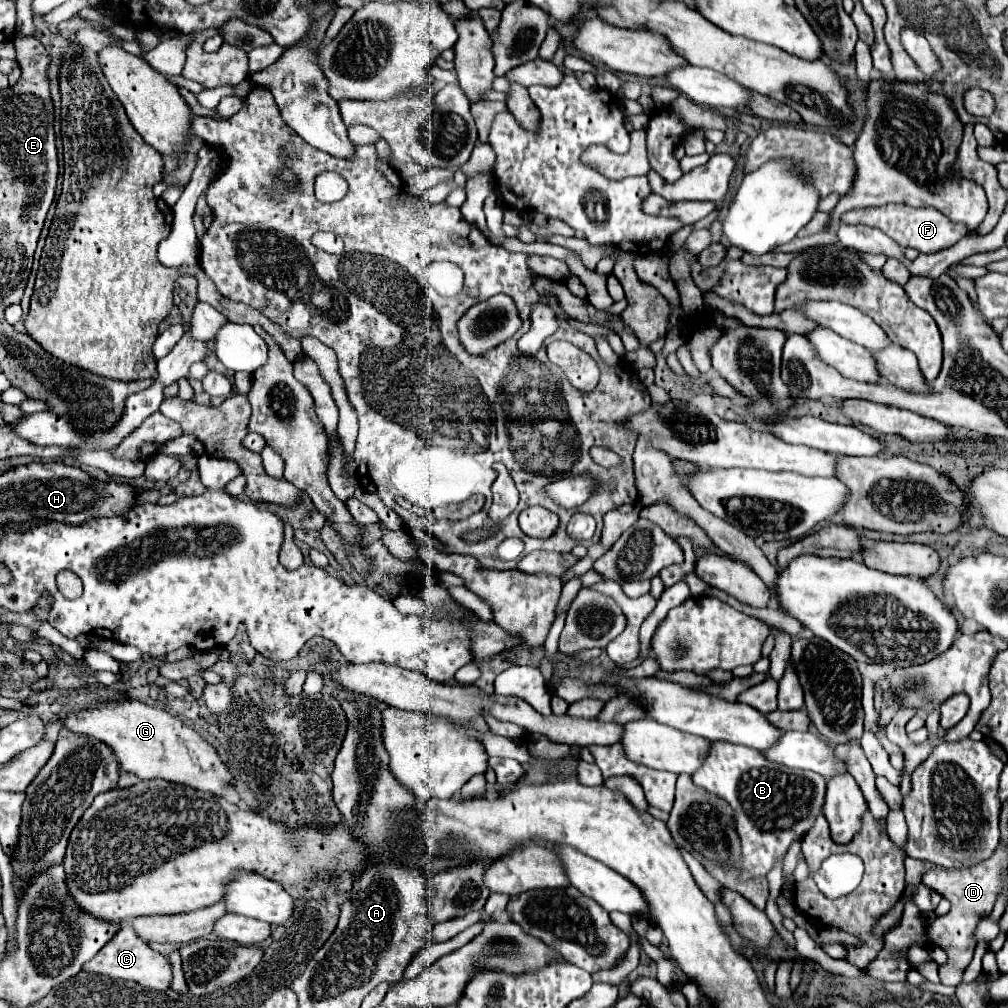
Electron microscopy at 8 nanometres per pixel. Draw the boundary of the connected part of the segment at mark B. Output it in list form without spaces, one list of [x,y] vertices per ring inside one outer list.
[[[713,742],[713,748],[705,760],[705,764],[693,774],[693,782],[707,792],[717,794],[729,806],[733,808],[733,828],[739,836],[741,842],[741,856],[743,856],[743,872],[739,876],[741,882],[767,876],[767,872],[787,854],[791,844],[795,840],[801,840],[805,832],[813,826],[813,820],[823,814],[823,804],[825,804],[825,788],[827,780],[815,772],[809,770],[795,770],[795,768],[785,768],[783,764],[769,762],[761,752],[755,752],[753,748],[743,748],[727,742]]]

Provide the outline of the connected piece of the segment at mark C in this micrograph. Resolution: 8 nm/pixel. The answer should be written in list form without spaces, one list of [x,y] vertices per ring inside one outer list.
[[[123,924],[123,928],[113,936],[113,940],[109,940],[101,952],[97,956],[93,956],[85,966],[85,972],[95,972],[95,974],[105,974],[109,978],[115,980],[133,980],[145,988],[151,990],[167,990],[173,982],[173,968],[171,962],[161,956],[159,952],[151,950],[139,936],[137,932],[133,932],[131,924]]]

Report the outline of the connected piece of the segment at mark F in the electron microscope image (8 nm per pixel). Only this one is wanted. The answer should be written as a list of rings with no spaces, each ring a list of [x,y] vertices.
[[[885,204],[879,208],[859,208],[849,210],[841,216],[843,224],[867,224],[871,228],[879,228],[889,238],[893,238],[901,248],[915,248],[921,254],[933,254],[945,248],[951,248],[957,244],[963,236],[969,234],[969,228],[965,224],[951,222],[947,216],[943,216],[935,208],[913,208],[903,204]]]

